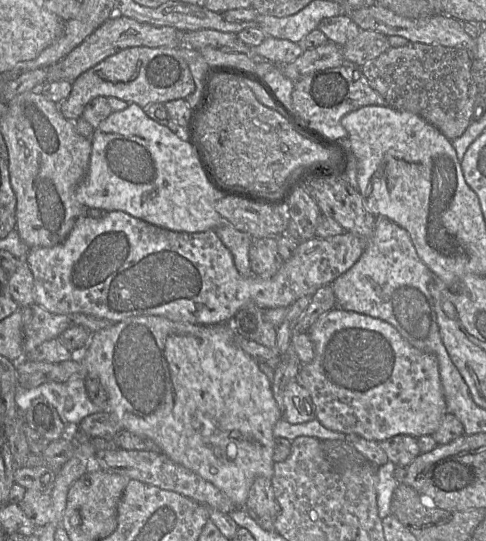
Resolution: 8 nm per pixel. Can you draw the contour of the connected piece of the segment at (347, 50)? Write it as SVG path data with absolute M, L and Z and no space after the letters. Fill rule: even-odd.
M361 30L354 39L341 47L345 62L359 66L377 58L390 48L388 36L372 30Z

